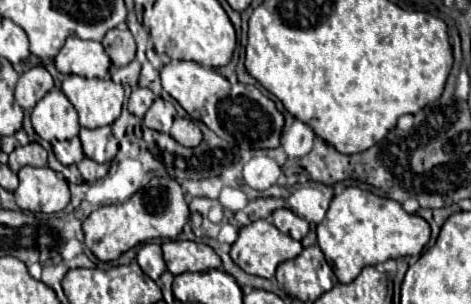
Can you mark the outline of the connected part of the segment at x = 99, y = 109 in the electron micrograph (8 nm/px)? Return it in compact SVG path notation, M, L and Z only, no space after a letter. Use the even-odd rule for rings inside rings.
M71 74L63 80L61 90L75 106L83 128L113 124L125 100L123 86L115 84L111 78L83 78Z

